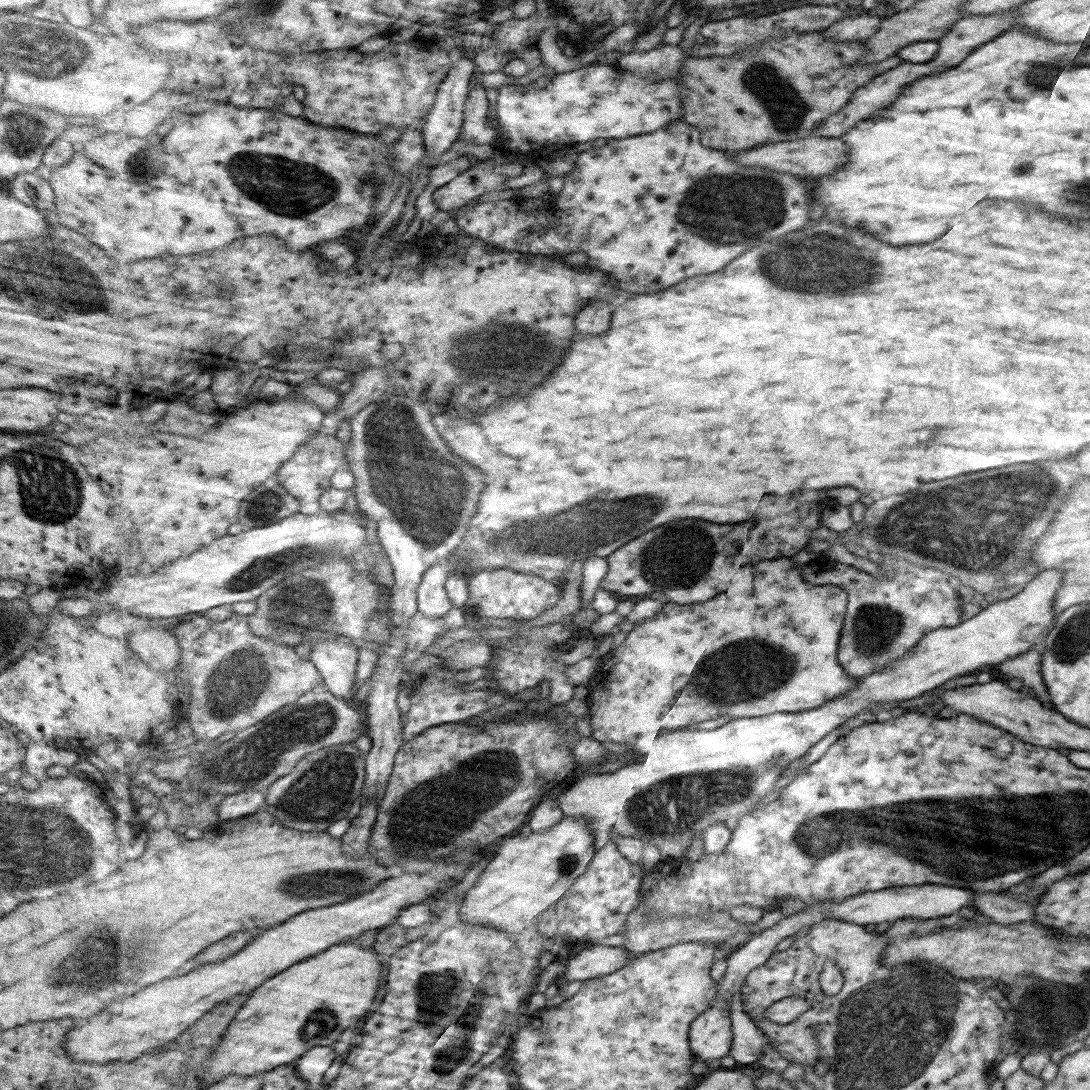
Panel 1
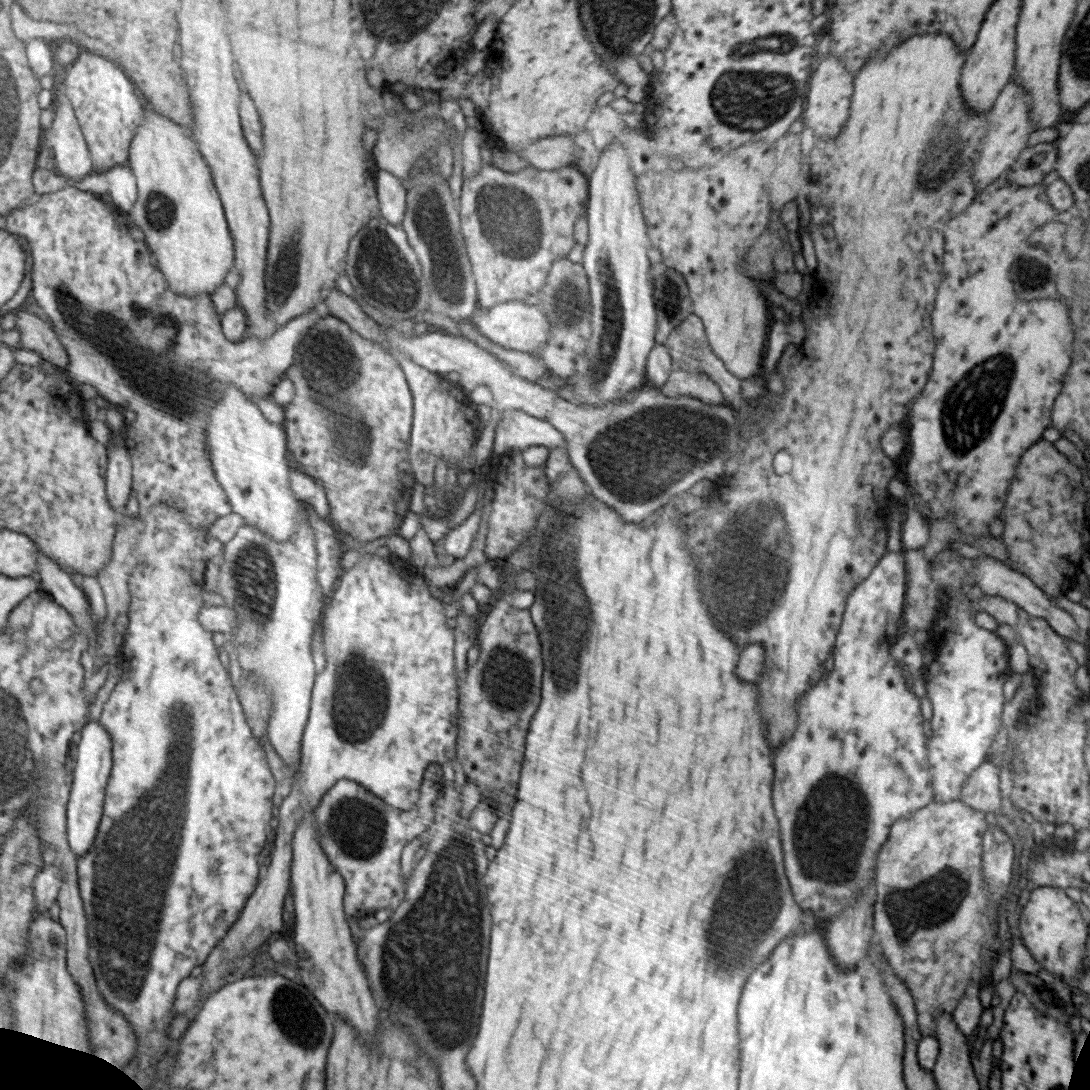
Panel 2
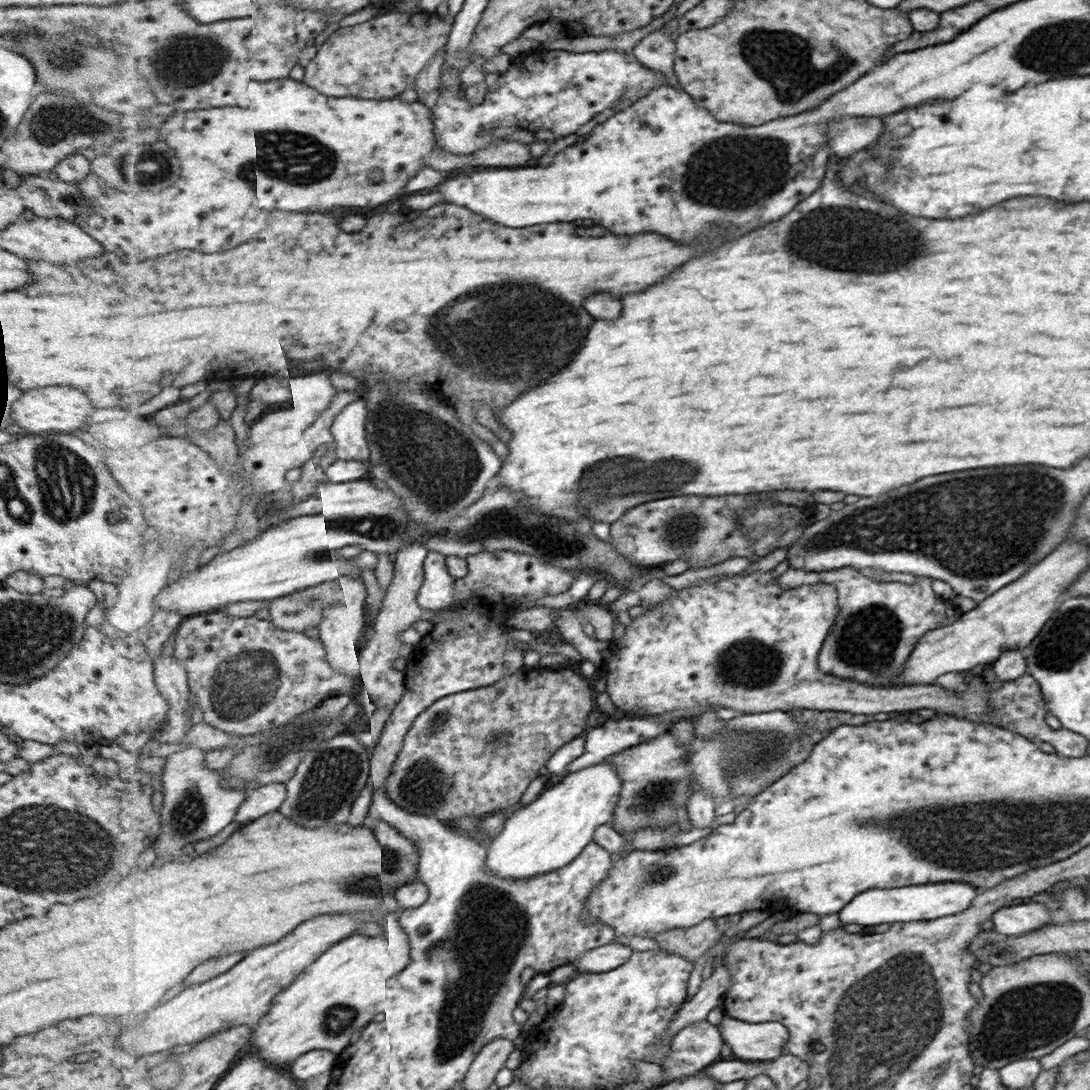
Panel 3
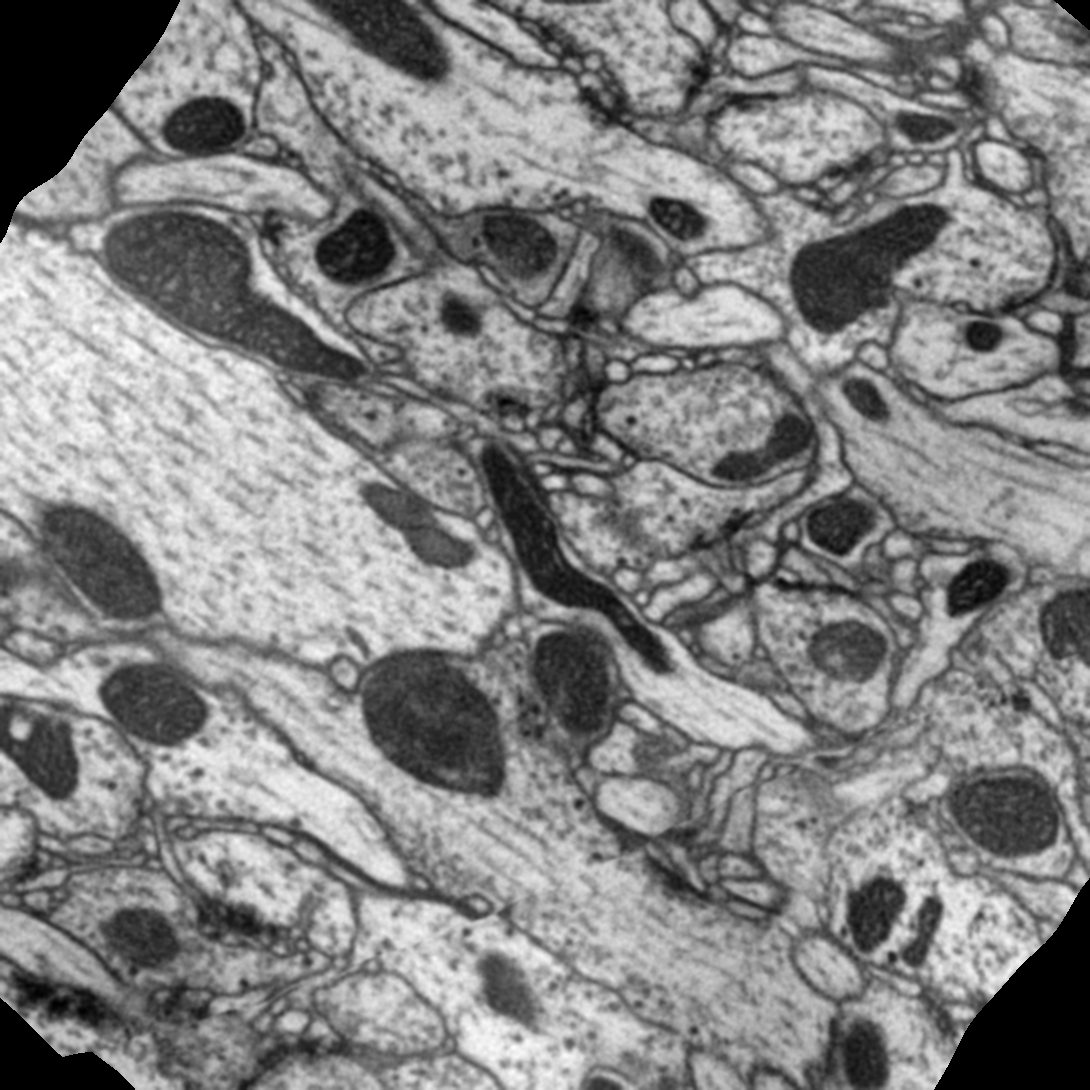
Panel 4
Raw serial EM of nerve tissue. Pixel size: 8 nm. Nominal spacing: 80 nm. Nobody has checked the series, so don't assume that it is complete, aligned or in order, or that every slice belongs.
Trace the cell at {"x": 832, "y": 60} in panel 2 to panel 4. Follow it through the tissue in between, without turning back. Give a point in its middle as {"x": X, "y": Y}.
{"x": 829, "y": 968}

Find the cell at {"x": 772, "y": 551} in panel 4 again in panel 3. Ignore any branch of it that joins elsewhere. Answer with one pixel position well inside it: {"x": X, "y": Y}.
{"x": 386, "y": 685}

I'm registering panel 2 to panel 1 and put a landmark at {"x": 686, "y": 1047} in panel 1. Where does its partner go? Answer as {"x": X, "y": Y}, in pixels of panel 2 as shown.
{"x": 13, "y": 531}

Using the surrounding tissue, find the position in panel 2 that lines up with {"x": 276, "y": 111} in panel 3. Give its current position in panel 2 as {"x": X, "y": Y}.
{"x": 1021, "y": 404}

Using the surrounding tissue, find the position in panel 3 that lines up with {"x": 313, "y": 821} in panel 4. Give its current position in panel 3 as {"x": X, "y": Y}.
{"x": 537, "y": 180}

